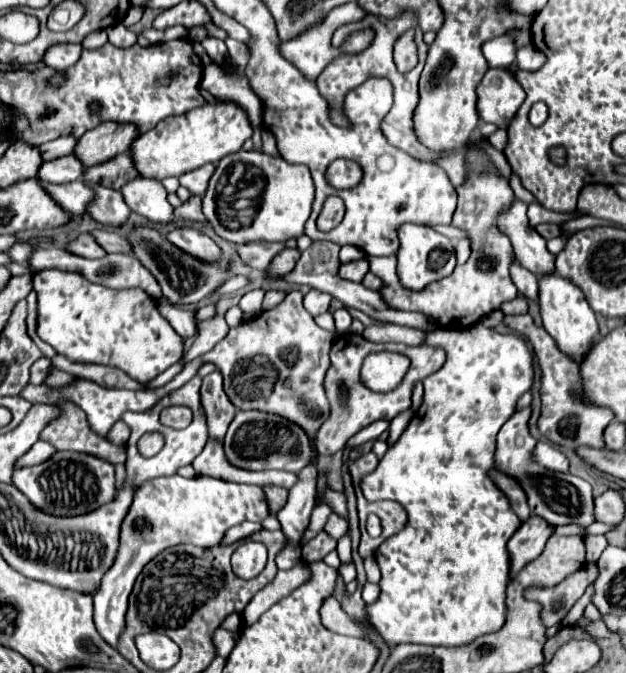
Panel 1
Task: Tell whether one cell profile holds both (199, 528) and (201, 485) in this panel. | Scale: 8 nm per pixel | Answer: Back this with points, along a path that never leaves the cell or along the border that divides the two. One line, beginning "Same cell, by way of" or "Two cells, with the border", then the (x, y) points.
Same cell, by way of (201, 507)

